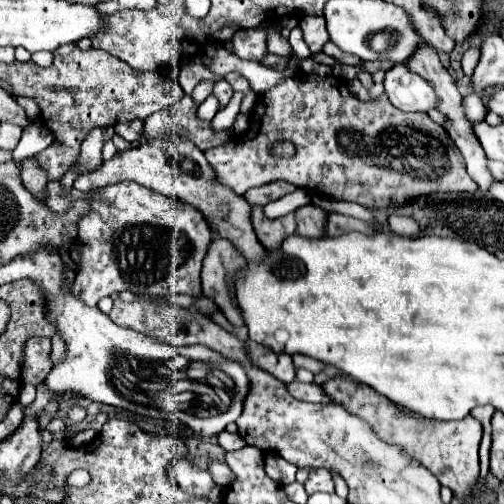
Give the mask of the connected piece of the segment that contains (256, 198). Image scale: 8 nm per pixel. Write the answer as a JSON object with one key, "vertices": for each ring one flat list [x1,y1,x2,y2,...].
{"vertices":[[269,183,269,185,263,185,263,187,257,187,257,189,249,189,243,197,249,201,249,205,267,205,271,201,277,201,281,199,283,195,287,193,293,193,295,187,291,183]]}

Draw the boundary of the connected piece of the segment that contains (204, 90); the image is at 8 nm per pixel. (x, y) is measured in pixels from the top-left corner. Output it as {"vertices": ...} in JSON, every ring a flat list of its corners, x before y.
{"vertices":[[207,79,207,81,201,81,199,83,199,87,193,91,193,101,199,105,201,101,205,101,209,95,211,95,211,91,213,91,213,85,215,85,215,81,213,79]]}

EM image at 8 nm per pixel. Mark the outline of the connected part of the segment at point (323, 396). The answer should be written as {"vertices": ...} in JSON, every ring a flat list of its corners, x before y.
{"vertices":[[293,381,287,385,289,393,299,399,299,401,311,401,311,403,333,403,333,399,323,391,321,385,317,383,301,383]]}

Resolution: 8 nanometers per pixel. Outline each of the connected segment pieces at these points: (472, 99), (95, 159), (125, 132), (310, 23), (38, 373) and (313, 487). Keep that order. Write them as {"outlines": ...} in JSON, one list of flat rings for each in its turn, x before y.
{"outlines":[[[467,95,463,97,463,109,465,109,465,115,467,115,467,121,469,123,479,123,479,121,485,121,485,106,483,97,481,95]],[[95,127,83,141,81,153,73,167,77,169,75,175,85,175,101,167,103,163,103,143,113,139,113,127]],[[129,121,129,123,119,123,115,125,115,135,127,139,127,141,137,141,143,131,143,121]],[[301,17,299,27,303,31,303,38,309,49,323,49,323,45,329,41,323,17]],[[33,339,25,345,23,383,39,385,51,371,51,339]],[[315,469,311,471,307,483,305,483,305,489,309,495,317,493,317,491,323,491,323,493,335,493,335,483,333,483,333,477,327,469]]]}

